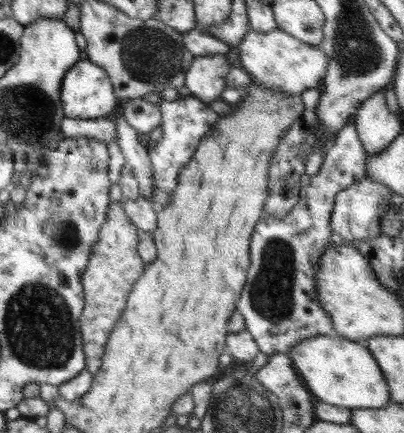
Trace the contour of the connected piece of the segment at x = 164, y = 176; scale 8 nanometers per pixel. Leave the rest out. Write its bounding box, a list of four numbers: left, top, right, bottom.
[148,96,221,207]

